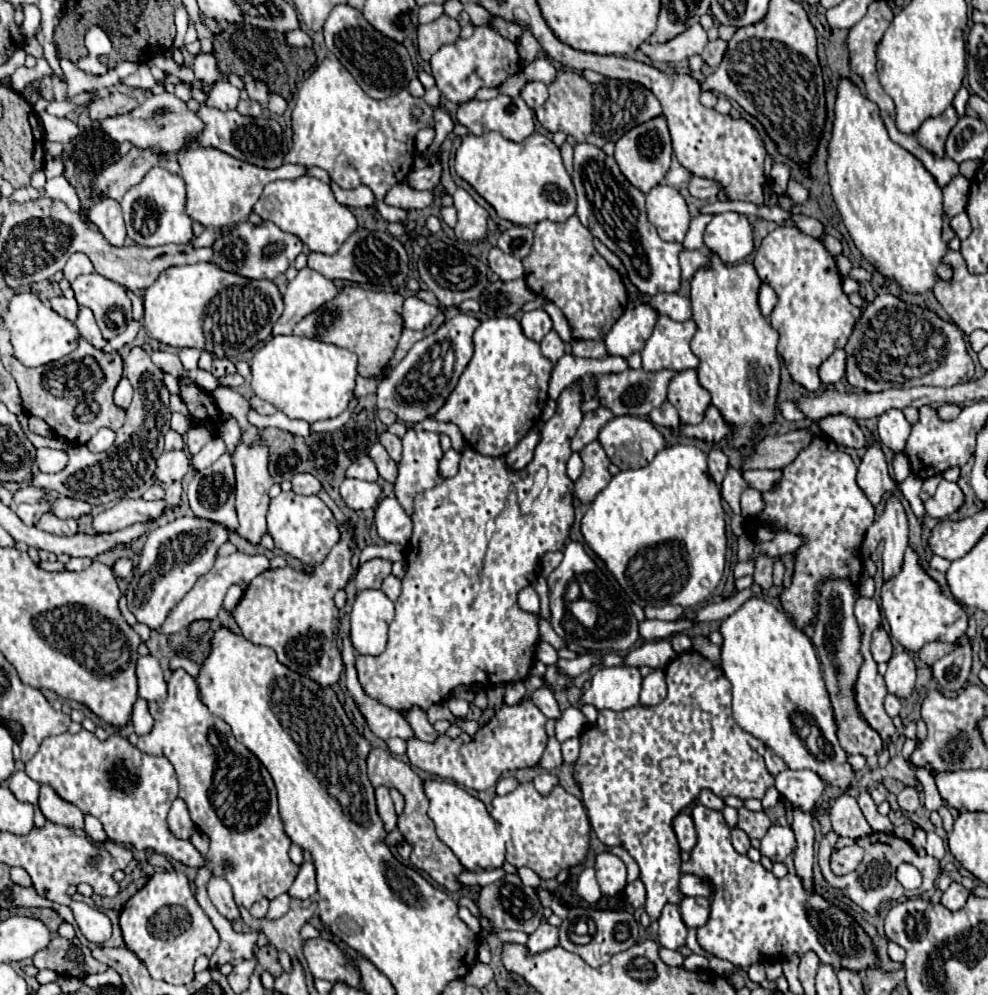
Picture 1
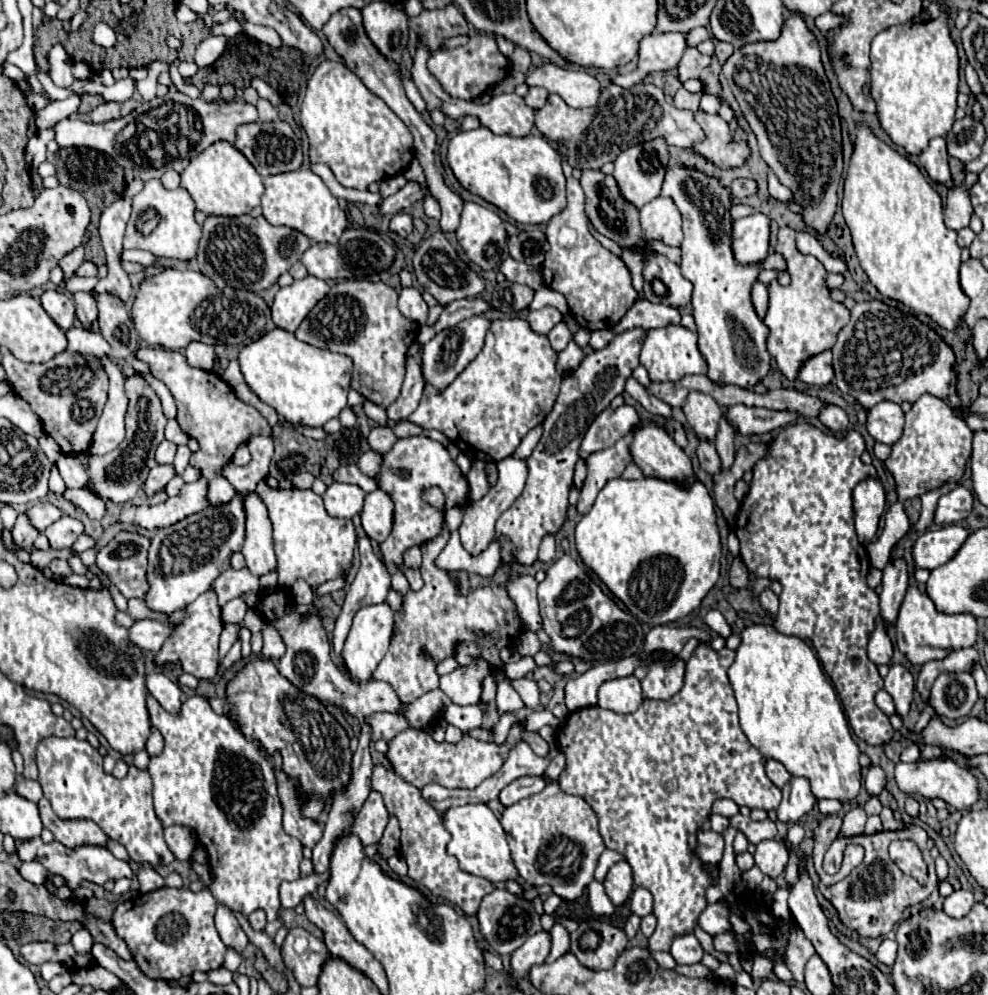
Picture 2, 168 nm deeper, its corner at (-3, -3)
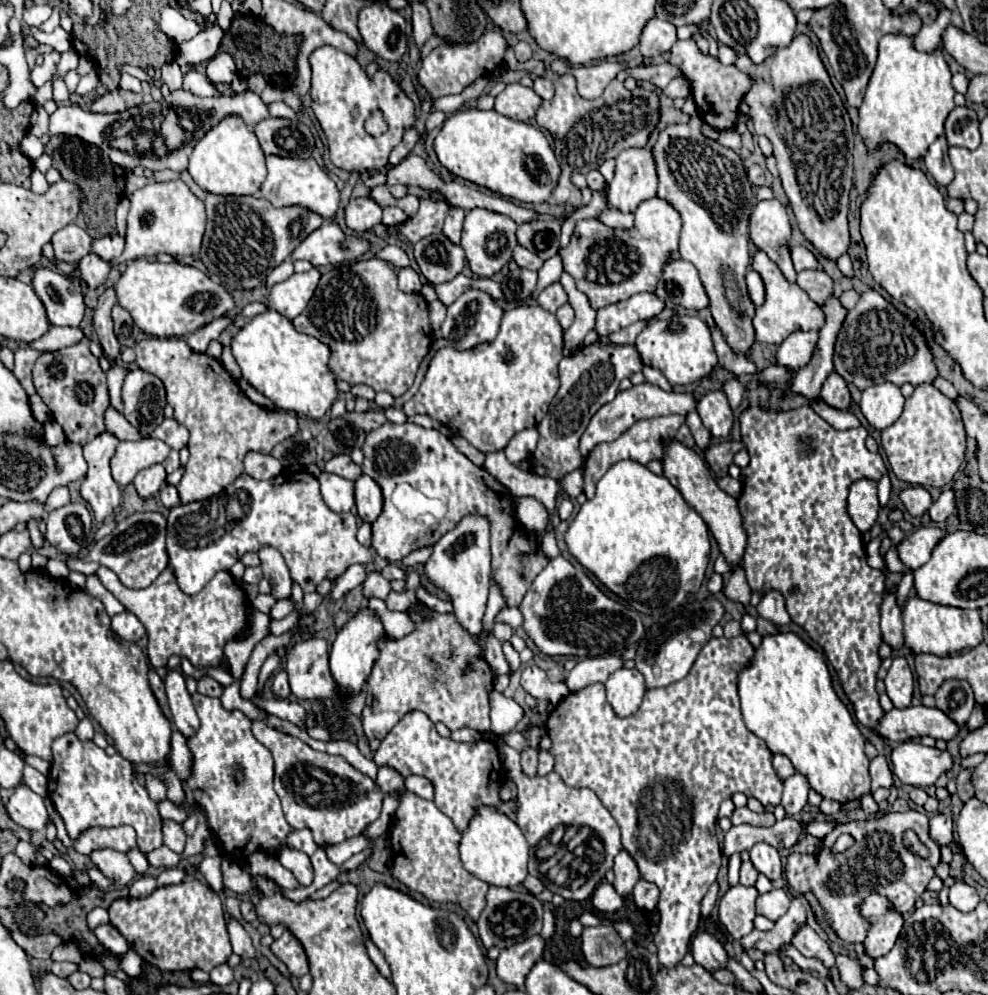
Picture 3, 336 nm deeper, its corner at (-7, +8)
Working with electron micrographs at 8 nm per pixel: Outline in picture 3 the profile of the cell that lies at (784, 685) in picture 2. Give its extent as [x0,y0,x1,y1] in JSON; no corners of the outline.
[739,632,871,802]

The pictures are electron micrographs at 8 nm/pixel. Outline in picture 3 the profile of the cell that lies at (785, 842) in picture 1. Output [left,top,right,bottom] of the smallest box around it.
[749,842,781,880]

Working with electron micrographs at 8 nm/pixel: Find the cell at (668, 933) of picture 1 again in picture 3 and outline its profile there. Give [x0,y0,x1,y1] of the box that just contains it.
[691,932,729,972]

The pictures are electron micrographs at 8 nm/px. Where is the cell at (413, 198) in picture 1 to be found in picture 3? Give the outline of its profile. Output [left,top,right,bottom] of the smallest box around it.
[187,114,265,196]

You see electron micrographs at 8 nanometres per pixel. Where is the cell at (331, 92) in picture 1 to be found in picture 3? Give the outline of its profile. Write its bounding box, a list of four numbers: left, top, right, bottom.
[309,46,415,172]

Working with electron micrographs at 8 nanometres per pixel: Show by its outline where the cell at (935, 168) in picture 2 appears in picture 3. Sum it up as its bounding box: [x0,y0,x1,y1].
[923,136,953,186]

